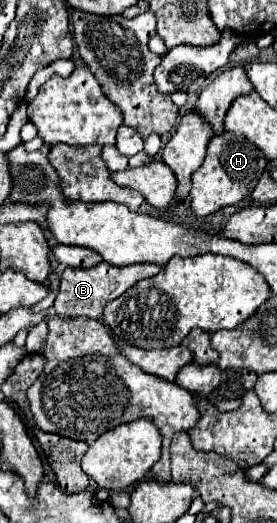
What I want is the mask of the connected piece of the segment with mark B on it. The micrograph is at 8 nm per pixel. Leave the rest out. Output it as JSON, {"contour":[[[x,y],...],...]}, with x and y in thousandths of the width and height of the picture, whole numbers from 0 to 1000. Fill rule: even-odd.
{"contour":[[[383,499],[318,511],[318,514],[267,514],[238,511],[224,530],[217,530],[217,556],[195,576],[195,598],[217,606],[260,606],[260,602],[296,602],[325,610],[361,610],[368,606],[368,587],[419,568],[433,568],[455,553],[469,553],[491,537],[505,533],[542,533],[556,530],[585,511],[513,503],[513,507],[455,507],[455,511],[412,511]]]}

